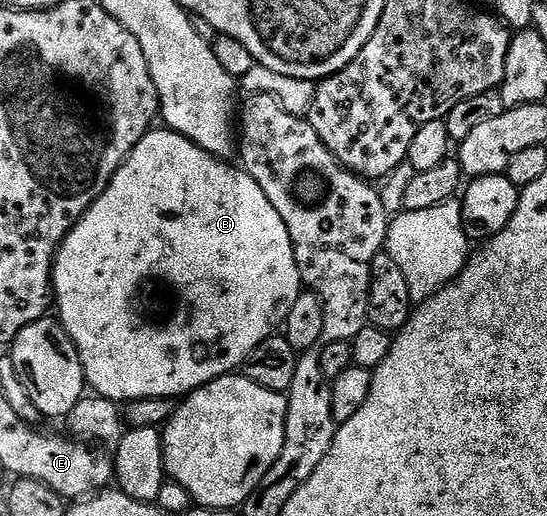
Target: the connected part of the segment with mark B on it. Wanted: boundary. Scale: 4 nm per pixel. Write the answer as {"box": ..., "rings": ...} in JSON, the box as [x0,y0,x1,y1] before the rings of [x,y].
{"box":[51,129,304,401],"rings":[[[152,129],[145,137],[141,137],[141,141],[137,141],[135,148],[127,154],[126,161],[109,181],[109,185],[99,192],[91,208],[75,222],[75,227],[63,238],[51,264],[53,307],[54,310],[59,310],[59,322],[69,333],[73,345],[77,345],[86,386],[96,396],[114,401],[174,400],[175,395],[186,397],[206,383],[212,383],[214,379],[238,372],[249,353],[253,353],[253,349],[257,349],[261,341],[276,334],[277,329],[286,324],[289,309],[293,309],[293,301],[297,301],[297,297],[304,290],[289,229],[285,229],[281,213],[273,209],[261,185],[257,185],[257,181],[253,181],[253,177],[249,177],[246,171],[215,158],[185,136],[170,129],[162,130]]]}

